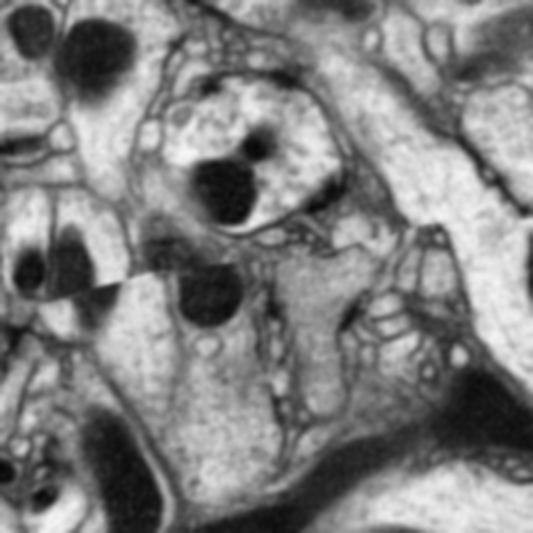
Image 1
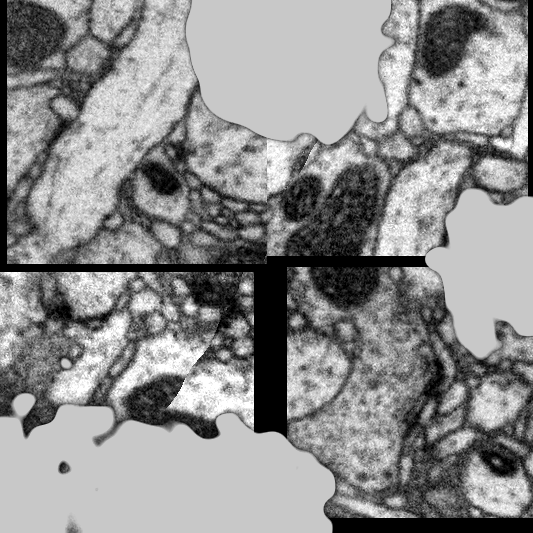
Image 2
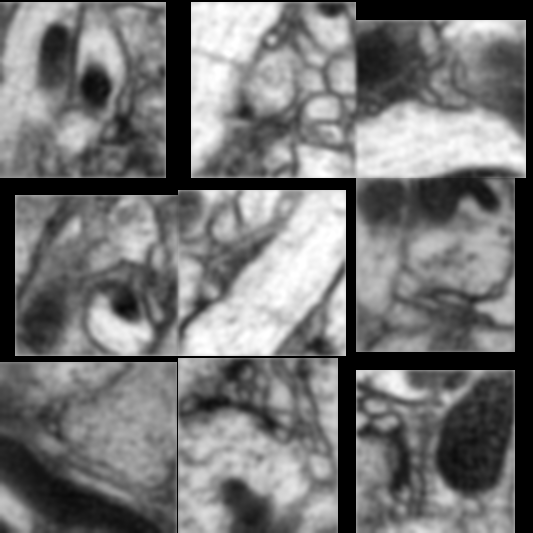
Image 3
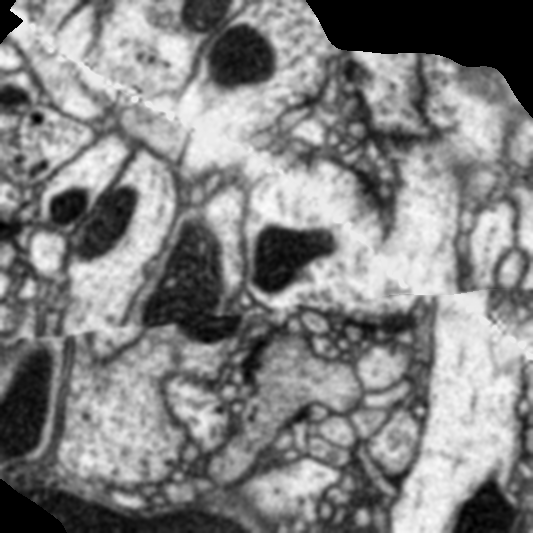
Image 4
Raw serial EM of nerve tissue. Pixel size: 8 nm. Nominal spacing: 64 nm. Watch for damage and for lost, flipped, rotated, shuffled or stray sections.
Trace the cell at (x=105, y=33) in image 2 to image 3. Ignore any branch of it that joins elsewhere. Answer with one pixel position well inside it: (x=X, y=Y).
(x=260, y=196)

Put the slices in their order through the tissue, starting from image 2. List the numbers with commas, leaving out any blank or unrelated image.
2, 3, 4, 1

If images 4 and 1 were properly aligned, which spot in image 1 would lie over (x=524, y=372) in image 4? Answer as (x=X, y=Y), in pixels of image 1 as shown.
(x=469, y=149)

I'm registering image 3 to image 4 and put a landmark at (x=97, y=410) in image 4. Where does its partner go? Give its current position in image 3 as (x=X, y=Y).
(x=156, y=425)

